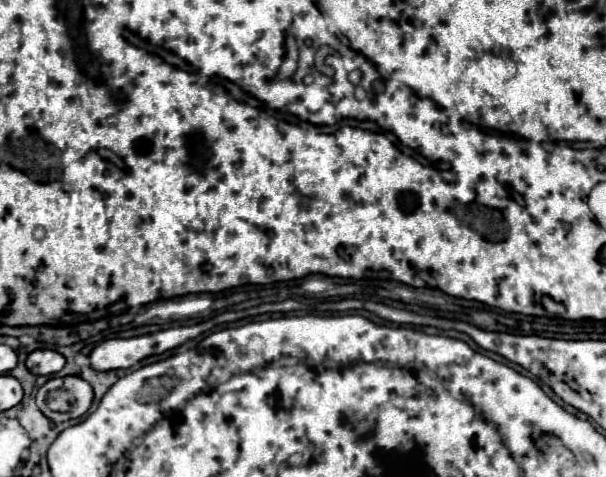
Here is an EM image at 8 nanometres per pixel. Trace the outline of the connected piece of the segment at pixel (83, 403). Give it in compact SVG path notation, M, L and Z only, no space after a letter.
M64 376L50 378L38 390L36 404L46 418L54 422L64 422L86 414L92 398L92 386L86 380L82 380L80 376Z

